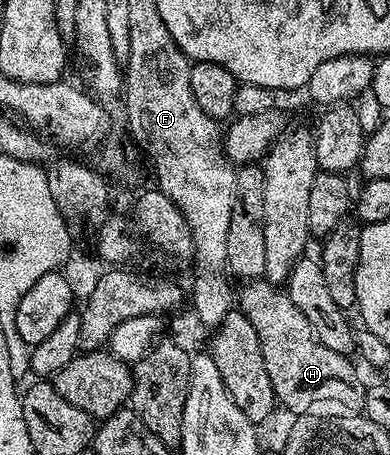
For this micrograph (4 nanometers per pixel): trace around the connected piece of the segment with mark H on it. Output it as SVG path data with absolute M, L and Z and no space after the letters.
M265 278L252 279L245 284L242 292L237 292L236 307L252 321L252 329L256 329L256 337L260 341L260 353L264 353L264 369L268 369L268 377L272 381L274 398L291 411L291 416L311 415L312 417L348 417L361 415L364 412L364 397L367 384L362 383L358 371L349 362L347 356L336 353L336 349L328 349L316 337L312 325L308 325L308 317L292 305L289 295L281 286L266 282Z

